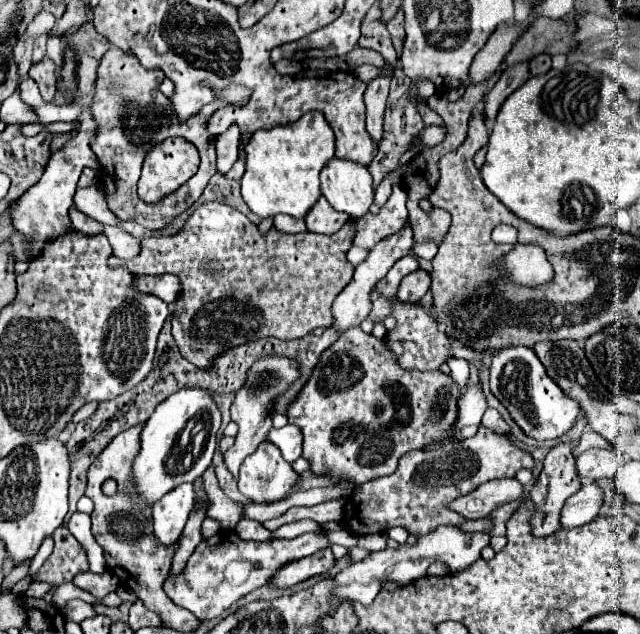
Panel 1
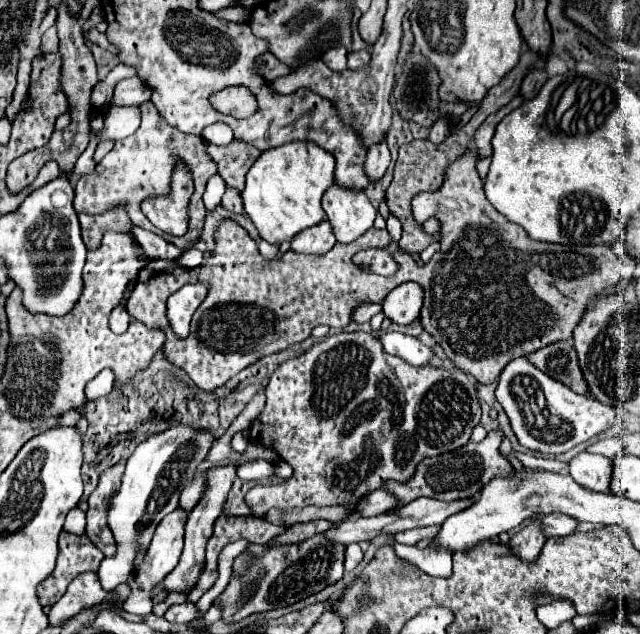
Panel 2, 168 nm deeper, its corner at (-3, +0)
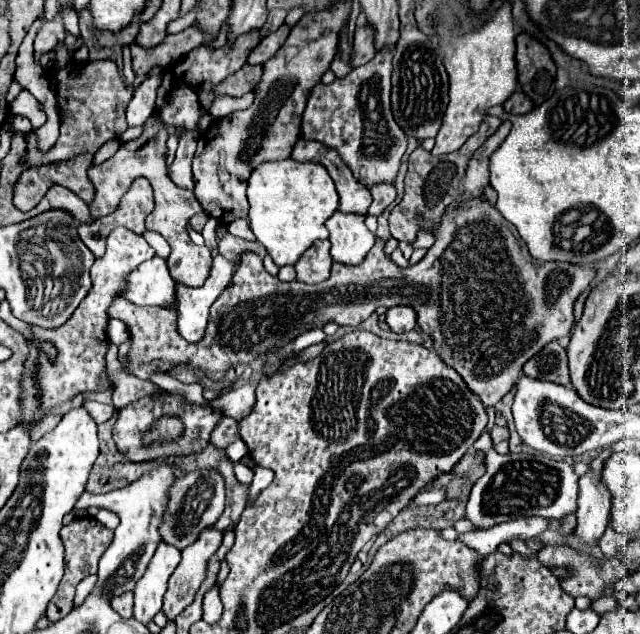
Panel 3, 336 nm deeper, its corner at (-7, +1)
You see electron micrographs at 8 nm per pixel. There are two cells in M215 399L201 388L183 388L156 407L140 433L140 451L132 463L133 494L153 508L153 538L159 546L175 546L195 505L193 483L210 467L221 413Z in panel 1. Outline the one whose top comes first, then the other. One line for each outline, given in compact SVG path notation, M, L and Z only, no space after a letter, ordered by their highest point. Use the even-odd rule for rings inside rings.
M183 388L170 395L165 401L156 407L156 410L144 424L140 433L140 451L137 451L132 463L133 494L145 502L145 506L153 508L156 502L179 487L180 484L193 484L210 467L214 455L216 435L221 426L221 413L215 399L208 391L201 388Z
M184 483L156 502L152 511L153 538L159 546L175 546L195 505L193 484Z

